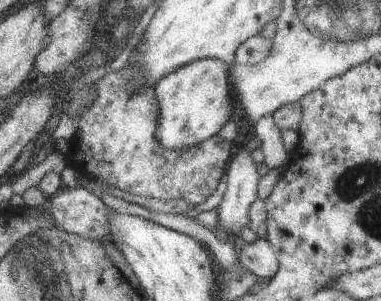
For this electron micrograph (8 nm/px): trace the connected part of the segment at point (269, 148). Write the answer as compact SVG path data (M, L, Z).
M271 114L259 117L253 126L259 149L264 156L263 162L272 169L282 167L287 161L288 153L284 150L280 139L280 130L276 127Z

